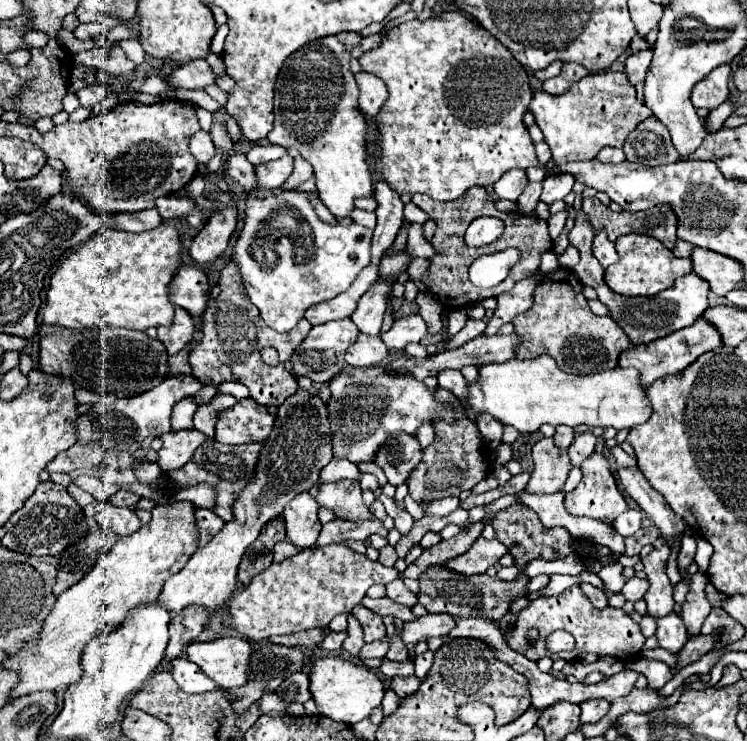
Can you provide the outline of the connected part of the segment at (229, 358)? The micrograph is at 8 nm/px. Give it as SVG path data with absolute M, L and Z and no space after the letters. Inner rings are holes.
M234 264L224 266L220 272L220 294L212 300L208 300L206 312L202 316L202 340L196 344L196 348L190 352L190 366L192 366L192 376L202 384L202 386L218 386L222 382L232 380L244 384L250 390L250 398L256 400L262 406L280 406L292 392L298 390L296 378L286 372L284 362L290 360L292 352L300 342L308 336L310 332L310 322L300 320L296 328L288 334L278 334L272 332L264 320L260 320L258 308L248 300L244 286L240 282L240 270L236 270ZM262 348L274 348L280 354L280 364L278 366L266 366L260 358Z

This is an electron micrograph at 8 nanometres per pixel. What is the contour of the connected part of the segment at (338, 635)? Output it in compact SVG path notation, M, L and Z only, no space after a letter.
M328 632L328 636L324 638L324 644L320 648L324 648L324 650L338 650L338 648L342 648L346 636L348 636L346 632Z

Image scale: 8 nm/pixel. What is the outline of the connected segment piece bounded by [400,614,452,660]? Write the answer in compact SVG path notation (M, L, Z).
M426 614L414 622L404 622L400 638L408 648L410 660L414 660L414 646L426 642L432 636L446 636L452 630L452 616L448 614Z

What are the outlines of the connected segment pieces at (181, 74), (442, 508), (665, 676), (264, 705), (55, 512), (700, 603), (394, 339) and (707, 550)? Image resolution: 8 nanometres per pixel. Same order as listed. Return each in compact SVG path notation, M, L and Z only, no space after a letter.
M190 60L176 66L170 76L164 76L164 80L172 88L204 88L208 84L214 84L216 74L210 72L204 60Z
M448 496L448 498L442 498L442 500L432 500L432 502L426 502L422 504L424 508L424 514L438 514L438 516L448 516L450 512L454 512L458 508L460 500L458 496Z
M638 656L638 658L630 660L626 666L638 674L644 674L648 678L648 686L652 690L660 690L672 678L670 666L660 662L660 660L648 660L644 656Z
M276 692L262 696L262 698L258 700L258 704L260 704L260 708L262 708L262 714L268 714L268 712L276 710L276 712L284 712L284 714L288 715L285 701L283 701Z
M48 480L36 486L34 494L24 502L20 510L16 510L10 516L4 528L6 528L6 534L2 538L2 544L8 550L30 554L30 556L58 556L68 544L76 544L78 540L82 540L88 534L90 526L84 518L82 508L66 492L66 488Z
M682 570L682 578L688 580L688 594L686 594L686 602L682 604L682 614L680 616L682 616L688 632L692 636L698 636L700 628L702 628L702 622L706 620L706 616L712 610L712 606L706 598L708 578L702 572L686 574L684 570Z
M420 314L402 316L392 322L392 328L382 334L382 340L388 348L402 350L410 342L420 342L426 336L426 322Z
M696 534L695 540L697 542L697 551L694 561L698 564L699 571L704 572L708 569L710 558L714 549L712 545L699 534Z

